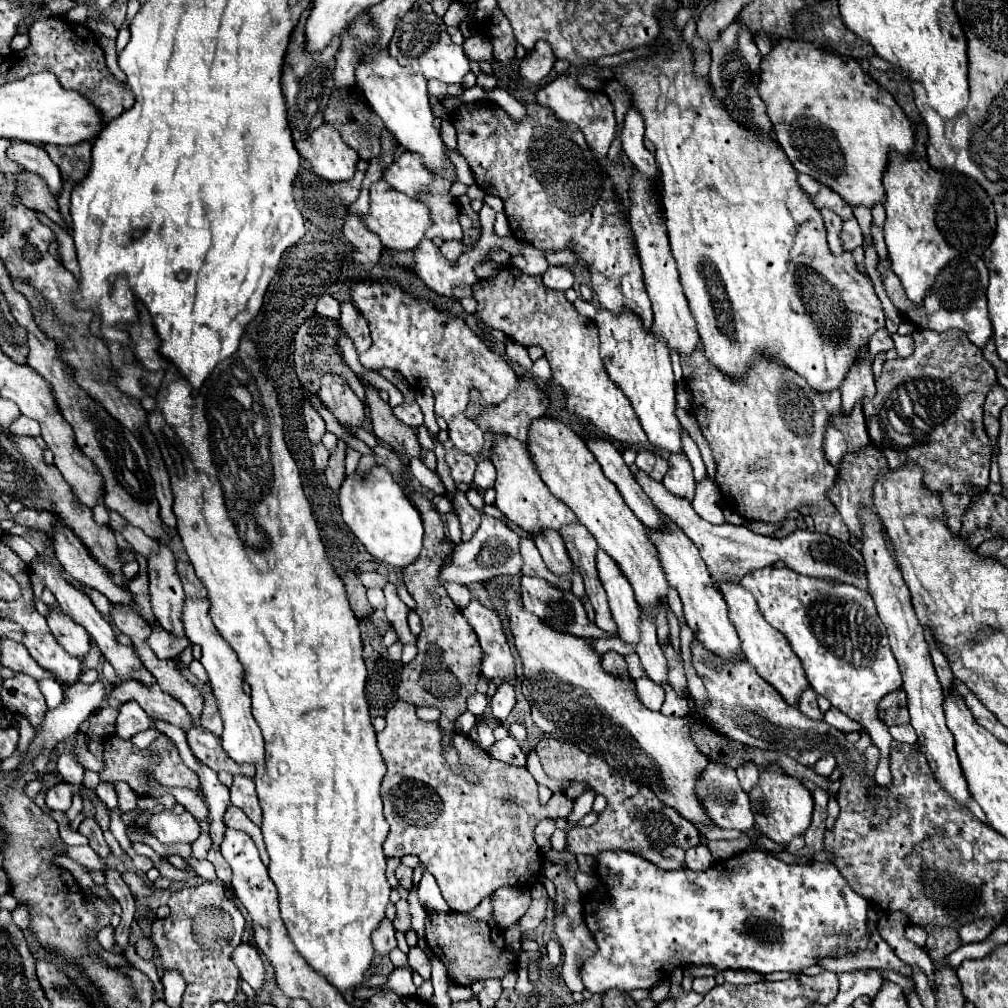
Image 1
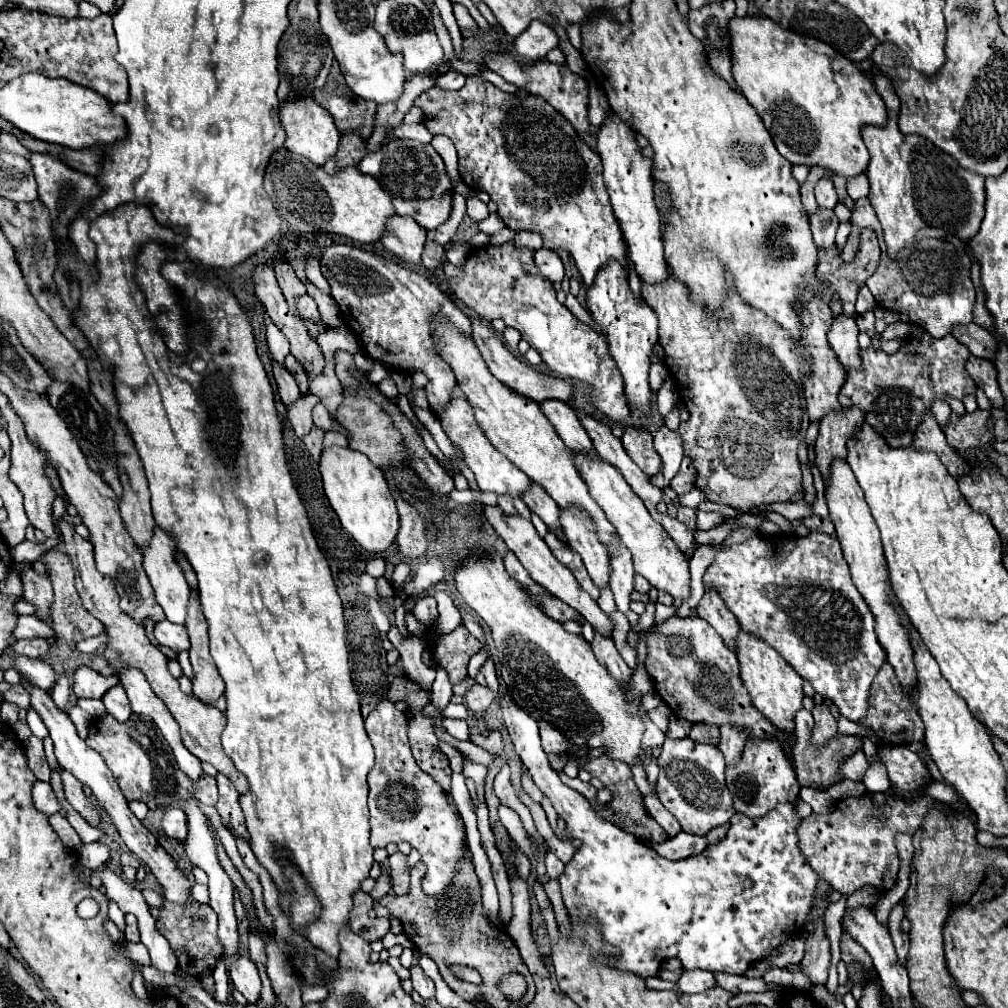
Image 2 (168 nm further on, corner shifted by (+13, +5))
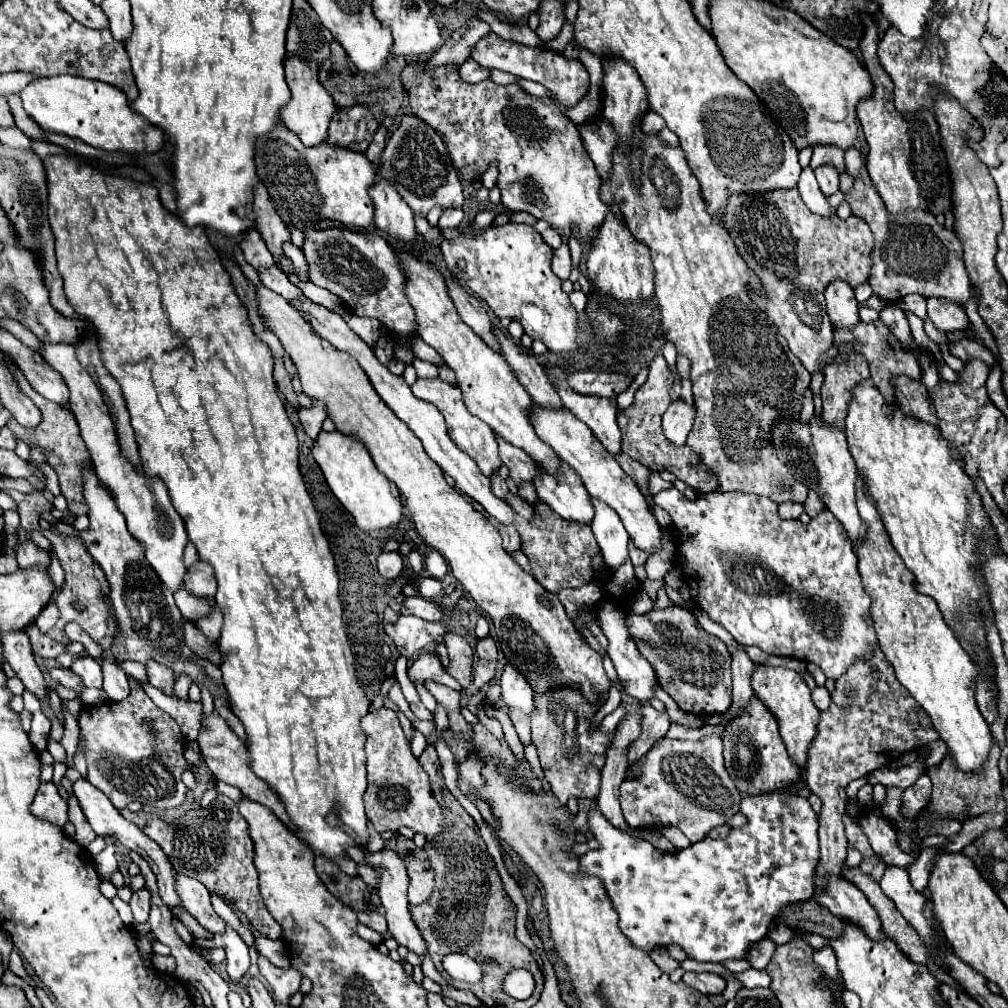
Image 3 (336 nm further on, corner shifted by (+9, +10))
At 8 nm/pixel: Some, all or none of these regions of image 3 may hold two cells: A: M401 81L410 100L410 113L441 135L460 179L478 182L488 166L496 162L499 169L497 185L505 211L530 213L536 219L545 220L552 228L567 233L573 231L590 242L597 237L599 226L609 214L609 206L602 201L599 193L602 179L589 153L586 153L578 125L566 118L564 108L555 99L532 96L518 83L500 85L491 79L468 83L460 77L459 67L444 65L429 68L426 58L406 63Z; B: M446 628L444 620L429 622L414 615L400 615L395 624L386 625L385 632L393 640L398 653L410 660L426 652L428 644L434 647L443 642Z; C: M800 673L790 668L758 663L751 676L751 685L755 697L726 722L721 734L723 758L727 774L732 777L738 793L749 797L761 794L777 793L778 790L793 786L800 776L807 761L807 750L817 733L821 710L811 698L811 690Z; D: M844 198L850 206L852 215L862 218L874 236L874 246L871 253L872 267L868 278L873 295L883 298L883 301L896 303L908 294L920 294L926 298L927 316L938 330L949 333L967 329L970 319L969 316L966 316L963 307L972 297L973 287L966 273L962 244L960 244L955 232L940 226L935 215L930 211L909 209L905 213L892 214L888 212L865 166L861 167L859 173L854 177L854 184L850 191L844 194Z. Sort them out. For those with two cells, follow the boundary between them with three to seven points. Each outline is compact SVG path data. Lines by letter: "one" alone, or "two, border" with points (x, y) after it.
A: one
B: one
C: two, border (755, 697), (768, 708), (777, 720), (781, 740), (785, 745), (787, 754), (801, 770)
D: two, border (926, 299), (930, 296), (938, 296), (951, 300), (962, 307)

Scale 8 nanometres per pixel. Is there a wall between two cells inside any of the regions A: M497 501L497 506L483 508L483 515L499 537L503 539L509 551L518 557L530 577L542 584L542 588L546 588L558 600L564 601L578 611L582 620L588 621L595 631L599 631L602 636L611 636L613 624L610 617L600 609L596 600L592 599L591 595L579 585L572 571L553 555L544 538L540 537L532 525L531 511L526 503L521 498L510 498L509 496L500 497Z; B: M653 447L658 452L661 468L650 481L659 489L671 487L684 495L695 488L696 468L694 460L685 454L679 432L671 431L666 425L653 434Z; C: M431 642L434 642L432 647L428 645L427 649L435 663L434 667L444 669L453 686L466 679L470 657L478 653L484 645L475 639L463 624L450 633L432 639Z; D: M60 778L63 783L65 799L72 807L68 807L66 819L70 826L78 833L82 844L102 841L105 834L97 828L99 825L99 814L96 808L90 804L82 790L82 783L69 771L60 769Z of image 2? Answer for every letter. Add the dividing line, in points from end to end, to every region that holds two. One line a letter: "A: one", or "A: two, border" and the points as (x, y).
A: two, border (497, 506), (507, 514), (518, 514), (529, 520)
B: two, border (684, 453), (679, 471), (669, 482), (670, 485)
C: one
D: two, border (72, 806), (89, 824), (96, 827)

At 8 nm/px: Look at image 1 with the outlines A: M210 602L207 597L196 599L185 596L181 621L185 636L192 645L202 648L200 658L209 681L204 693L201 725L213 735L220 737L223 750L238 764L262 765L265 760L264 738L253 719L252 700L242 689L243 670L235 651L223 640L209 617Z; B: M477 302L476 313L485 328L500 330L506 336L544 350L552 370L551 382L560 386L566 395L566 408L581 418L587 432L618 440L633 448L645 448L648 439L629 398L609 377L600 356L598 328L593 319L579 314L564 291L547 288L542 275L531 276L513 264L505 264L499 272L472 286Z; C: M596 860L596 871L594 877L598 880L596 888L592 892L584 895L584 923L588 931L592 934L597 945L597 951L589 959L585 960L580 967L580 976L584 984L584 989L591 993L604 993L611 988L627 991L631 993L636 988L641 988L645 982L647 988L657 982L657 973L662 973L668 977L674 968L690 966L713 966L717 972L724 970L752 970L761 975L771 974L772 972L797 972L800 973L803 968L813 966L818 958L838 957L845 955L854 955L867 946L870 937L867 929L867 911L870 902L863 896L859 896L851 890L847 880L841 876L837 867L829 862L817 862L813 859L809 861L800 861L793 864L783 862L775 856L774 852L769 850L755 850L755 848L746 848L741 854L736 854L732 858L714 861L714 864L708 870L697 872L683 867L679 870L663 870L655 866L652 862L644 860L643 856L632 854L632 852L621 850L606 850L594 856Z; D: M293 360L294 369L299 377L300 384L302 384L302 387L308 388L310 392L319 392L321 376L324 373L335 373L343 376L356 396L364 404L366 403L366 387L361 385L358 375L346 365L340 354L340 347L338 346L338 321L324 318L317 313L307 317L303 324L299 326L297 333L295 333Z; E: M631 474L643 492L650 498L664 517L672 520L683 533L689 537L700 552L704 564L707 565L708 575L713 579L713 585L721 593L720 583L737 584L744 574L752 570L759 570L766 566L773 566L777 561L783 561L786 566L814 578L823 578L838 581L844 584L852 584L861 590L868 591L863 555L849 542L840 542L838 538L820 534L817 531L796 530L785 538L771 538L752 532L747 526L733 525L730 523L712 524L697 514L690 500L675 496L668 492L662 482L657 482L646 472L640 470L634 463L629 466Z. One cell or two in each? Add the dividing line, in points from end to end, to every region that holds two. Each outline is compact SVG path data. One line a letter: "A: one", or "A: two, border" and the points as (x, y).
A: two, border (208, 683), (212, 688), (216, 699), (216, 706), (222, 719), (223, 728), (220, 737)
B: one
C: one
D: one
E: one

